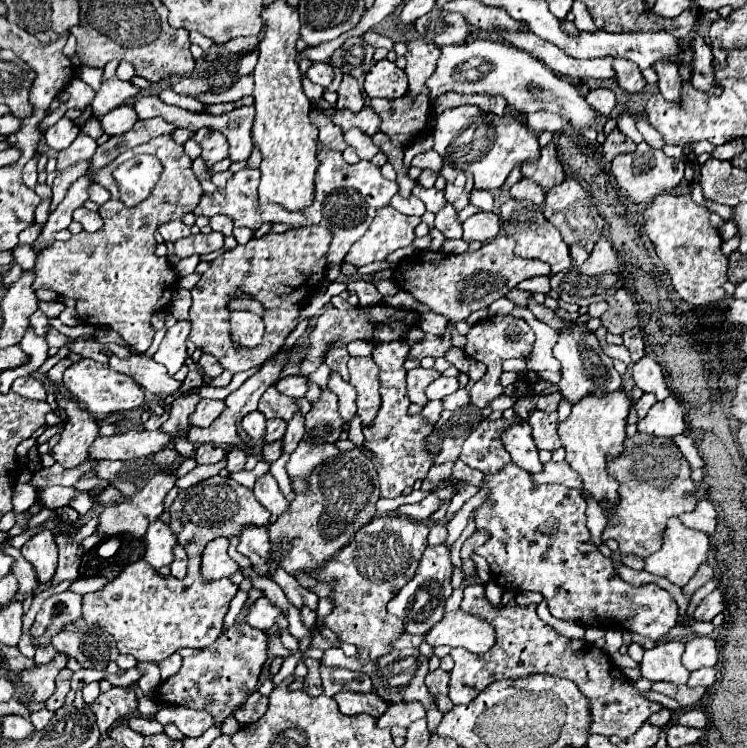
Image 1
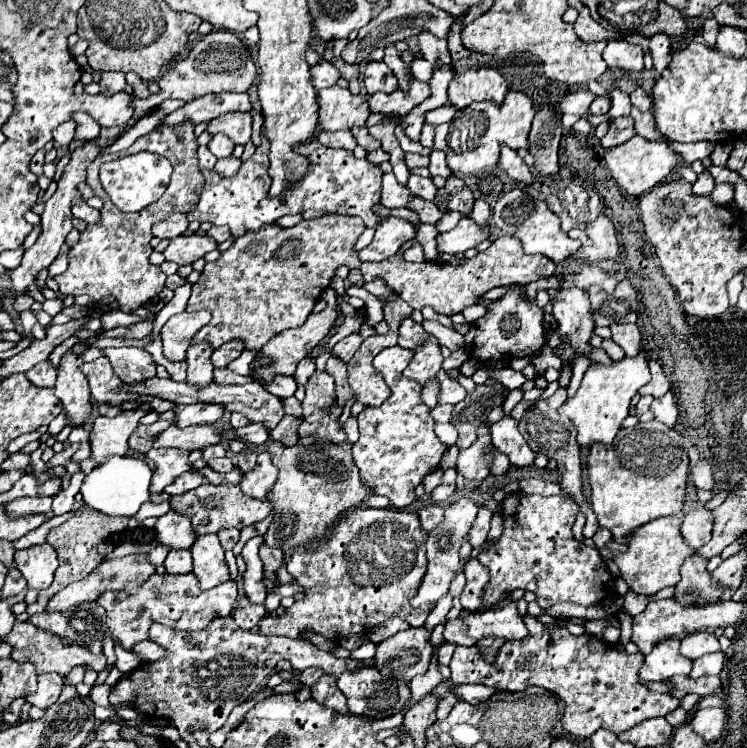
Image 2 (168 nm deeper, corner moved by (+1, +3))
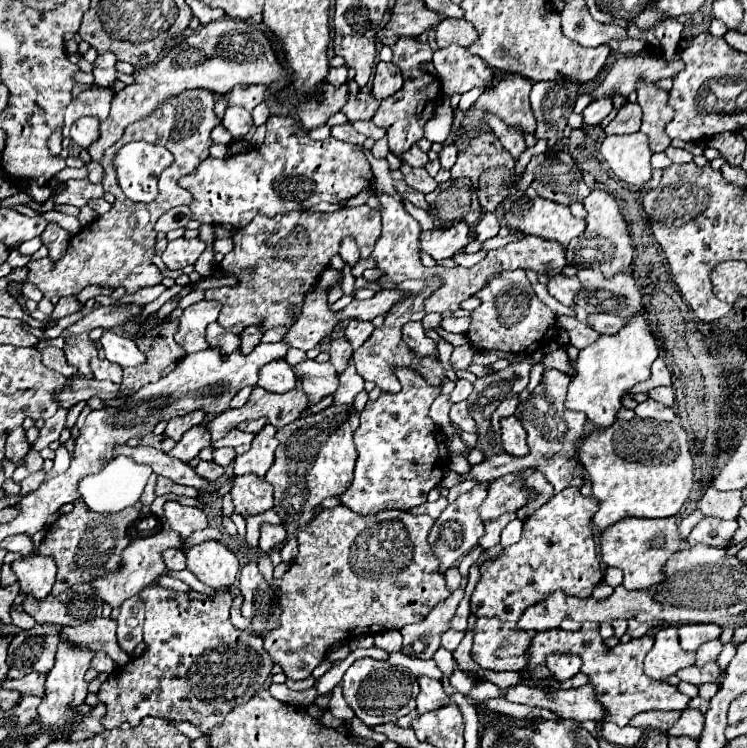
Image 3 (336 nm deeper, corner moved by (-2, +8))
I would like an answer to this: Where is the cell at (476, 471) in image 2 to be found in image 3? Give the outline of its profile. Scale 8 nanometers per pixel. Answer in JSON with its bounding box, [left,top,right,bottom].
[491,394,519,432]

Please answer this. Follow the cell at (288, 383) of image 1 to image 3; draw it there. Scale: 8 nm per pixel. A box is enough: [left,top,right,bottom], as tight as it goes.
[257,360,295,392]

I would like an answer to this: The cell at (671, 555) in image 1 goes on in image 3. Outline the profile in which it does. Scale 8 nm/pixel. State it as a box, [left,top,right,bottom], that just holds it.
[601,518,681,590]

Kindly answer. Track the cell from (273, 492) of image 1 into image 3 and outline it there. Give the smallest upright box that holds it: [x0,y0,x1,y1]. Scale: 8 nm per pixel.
[235,424,277,476]

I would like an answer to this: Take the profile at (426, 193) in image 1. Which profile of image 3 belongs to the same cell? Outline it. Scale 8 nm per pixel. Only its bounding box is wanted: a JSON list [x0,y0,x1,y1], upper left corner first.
[401,162,437,194]

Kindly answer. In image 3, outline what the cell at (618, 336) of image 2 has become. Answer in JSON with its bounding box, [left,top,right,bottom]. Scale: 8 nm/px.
[587,312,627,334]

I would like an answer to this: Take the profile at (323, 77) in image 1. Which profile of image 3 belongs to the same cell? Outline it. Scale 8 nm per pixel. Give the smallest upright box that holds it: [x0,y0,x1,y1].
[327,66,347,86]

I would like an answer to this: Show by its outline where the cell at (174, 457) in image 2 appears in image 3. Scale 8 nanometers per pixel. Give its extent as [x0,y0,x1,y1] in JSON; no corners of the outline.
[169,424,211,462]

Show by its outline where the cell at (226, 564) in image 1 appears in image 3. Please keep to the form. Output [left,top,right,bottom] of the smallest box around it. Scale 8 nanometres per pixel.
[187,540,239,588]

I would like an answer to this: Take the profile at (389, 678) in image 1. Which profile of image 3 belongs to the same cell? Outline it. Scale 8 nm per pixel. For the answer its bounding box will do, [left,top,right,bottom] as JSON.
[401,588,463,660]

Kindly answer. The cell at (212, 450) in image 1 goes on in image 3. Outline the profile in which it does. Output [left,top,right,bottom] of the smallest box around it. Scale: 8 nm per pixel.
[213,448,235,466]

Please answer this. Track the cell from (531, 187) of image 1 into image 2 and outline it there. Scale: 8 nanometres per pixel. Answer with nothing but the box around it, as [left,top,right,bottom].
[500,149,534,185]

